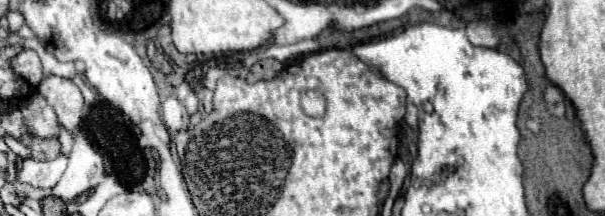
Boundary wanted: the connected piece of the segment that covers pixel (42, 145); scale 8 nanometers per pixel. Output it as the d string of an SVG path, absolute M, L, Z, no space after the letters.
M29 133L29 137L21 137L19 143L23 143L31 151L31 159L35 161L49 161L61 155L61 143L55 137L49 141L41 141L41 137L33 137L33 133Z

